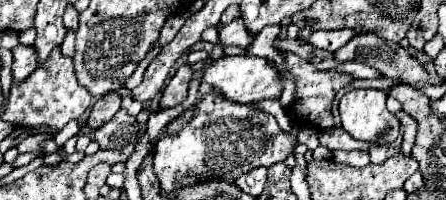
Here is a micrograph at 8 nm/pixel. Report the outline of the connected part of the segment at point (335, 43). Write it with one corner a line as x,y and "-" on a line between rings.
337,29
337,31
315,31
311,37
309,37
309,43
319,47
319,49
325,49
325,51
331,51
335,53
339,47
343,47
351,37
355,35
353,29

